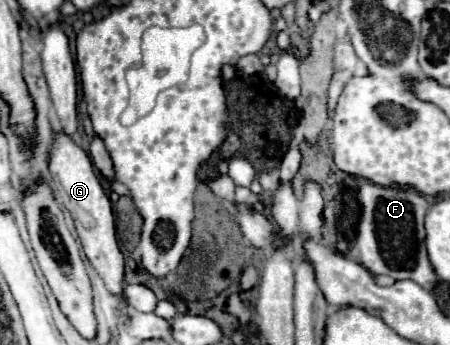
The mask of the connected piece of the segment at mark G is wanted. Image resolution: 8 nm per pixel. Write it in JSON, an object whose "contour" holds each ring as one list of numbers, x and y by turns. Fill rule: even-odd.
{"contour":[[54,132,52,144,50,144,48,172,52,178,52,186,56,188,58,202,72,214,84,254,88,256,88,260,96,268,96,272,102,276,106,288,112,294,122,296,124,284,120,284,120,282,124,276,124,258,122,258,122,252,120,252,118,240,116,240,112,204,110,204,108,196,104,194,98,176,94,174,94,166,92,166,88,154,74,142,72,136,68,136,64,132]]}

